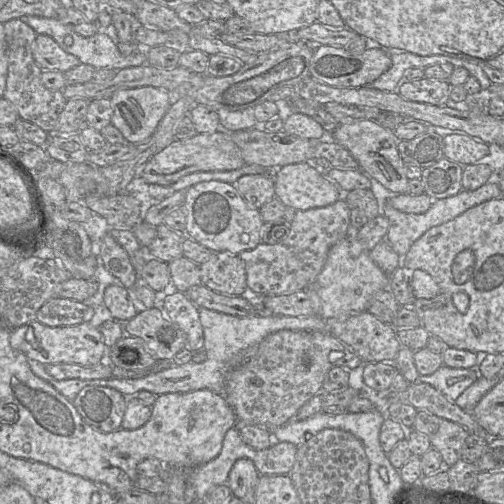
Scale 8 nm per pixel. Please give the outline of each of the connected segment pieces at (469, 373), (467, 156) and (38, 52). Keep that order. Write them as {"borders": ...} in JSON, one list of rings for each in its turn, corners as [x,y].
{"borders":[[[[443,364],[430,375],[419,375],[416,382],[430,384],[448,400],[455,402],[479,377],[477,368],[452,368]]],[[[464,133],[444,136],[444,157],[462,166],[475,164],[489,153],[489,145]]],[[[37,34],[32,45],[32,54],[42,70],[57,70],[64,73],[81,63],[77,57],[66,53],[51,36],[46,34]]]]}

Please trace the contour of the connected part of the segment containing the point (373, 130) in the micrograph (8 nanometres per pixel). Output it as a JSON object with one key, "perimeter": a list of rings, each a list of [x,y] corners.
{"perimeter":[[[372,119],[349,120],[340,122],[333,134],[327,137],[346,148],[359,163],[360,170],[369,178],[376,179],[391,192],[407,193],[409,179],[405,174],[405,163],[397,149],[399,139],[392,130],[383,127]]]}

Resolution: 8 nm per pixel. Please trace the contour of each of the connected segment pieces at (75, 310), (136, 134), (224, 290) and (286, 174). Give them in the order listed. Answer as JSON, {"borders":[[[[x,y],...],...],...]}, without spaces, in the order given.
{"borders":[[[[53,297],[38,310],[36,320],[50,327],[73,326],[91,322],[93,316],[93,308],[83,302]]],[[[153,86],[117,90],[110,98],[113,109],[111,124],[122,133],[129,144],[145,142],[156,130],[172,100],[171,92]]],[[[215,252],[199,268],[201,284],[205,287],[228,296],[246,294],[246,270],[239,255]]],[[[312,162],[288,164],[274,170],[275,197],[295,210],[325,207],[343,198],[343,192]]]]}

